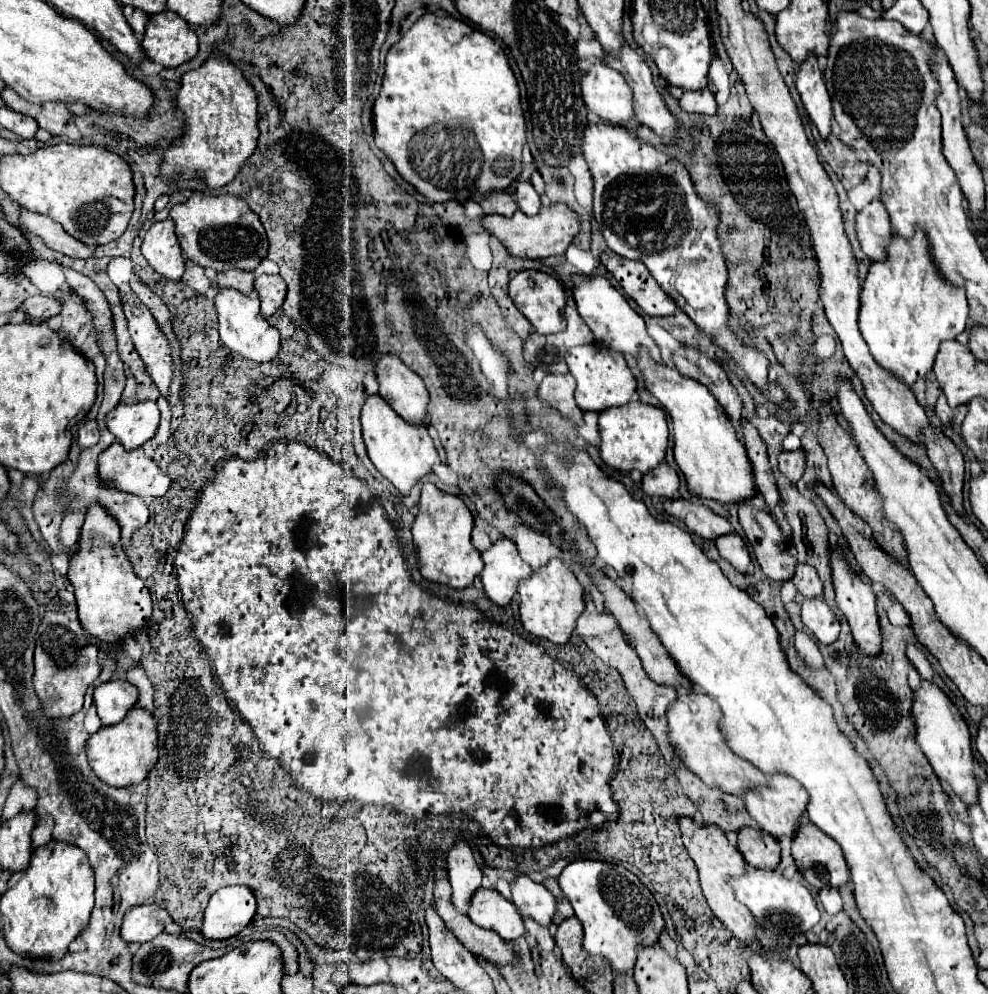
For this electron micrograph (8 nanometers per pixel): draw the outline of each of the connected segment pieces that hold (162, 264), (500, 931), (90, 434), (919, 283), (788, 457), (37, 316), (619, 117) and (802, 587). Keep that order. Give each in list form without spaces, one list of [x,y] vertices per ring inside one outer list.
[[[165,219],[161,223],[153,223],[147,231],[141,253],[155,273],[169,281],[179,281],[185,271],[185,259],[181,257],[181,247],[177,245],[177,237],[173,233],[173,221]]]
[[[477,889],[471,901],[469,911],[471,921],[475,921],[483,929],[495,931],[503,941],[515,941],[525,933],[525,923],[517,911],[517,907],[505,899],[499,891],[493,889]]]
[[[87,421],[79,427],[77,431],[77,441],[79,441],[79,449],[91,449],[93,445],[97,445],[99,441],[99,431],[97,431],[97,423],[95,421]]]
[[[893,235],[887,253],[887,261],[873,263],[863,281],[859,329],[873,359],[907,387],[913,387],[931,371],[941,341],[957,339],[965,331],[965,293],[953,293],[945,281],[937,281],[937,273],[933,273],[933,265],[925,257],[925,241],[921,237],[905,241]]]
[[[801,449],[799,451],[783,451],[783,453],[779,453],[779,471],[791,483],[797,483],[801,479],[803,467],[805,467],[805,455],[803,455]]]
[[[29,297],[23,307],[27,309],[27,317],[31,317],[29,321],[31,323],[37,323],[37,321],[45,321],[49,317],[55,317],[61,313],[61,299],[55,299],[55,297]]]
[[[593,65],[581,79],[583,101],[589,111],[613,125],[627,125],[635,117],[633,91],[625,77],[607,65]]]
[[[797,565],[795,569],[795,575],[791,579],[797,587],[797,591],[807,597],[807,599],[817,599],[817,597],[823,597],[823,585],[815,573],[815,569],[811,565]]]

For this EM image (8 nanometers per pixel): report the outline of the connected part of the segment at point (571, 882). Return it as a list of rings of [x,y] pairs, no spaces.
[[[573,861],[563,869],[557,881],[583,925],[583,949],[589,955],[607,959],[615,975],[631,973],[637,961],[637,947],[655,945],[665,931],[665,921],[653,893],[621,865]]]

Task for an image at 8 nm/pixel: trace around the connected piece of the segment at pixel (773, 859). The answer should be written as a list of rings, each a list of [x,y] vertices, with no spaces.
[[[741,829],[737,839],[737,847],[751,867],[775,869],[779,865],[781,849],[773,835],[755,829]]]

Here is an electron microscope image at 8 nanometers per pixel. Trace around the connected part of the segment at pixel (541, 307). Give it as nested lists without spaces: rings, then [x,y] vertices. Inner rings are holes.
[[[537,269],[519,271],[509,281],[509,297],[513,299],[515,307],[529,319],[529,323],[535,327],[535,331],[557,333],[557,331],[565,329],[565,317],[563,317],[565,291],[563,291],[561,281],[557,281],[553,275],[537,271]]]

